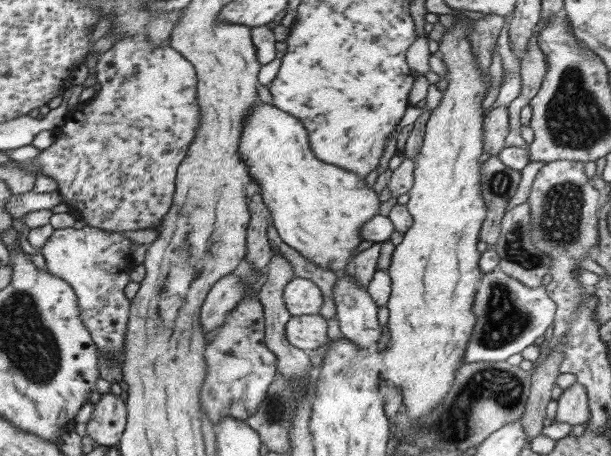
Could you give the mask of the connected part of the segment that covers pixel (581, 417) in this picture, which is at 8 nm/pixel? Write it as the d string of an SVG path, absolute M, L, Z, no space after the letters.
M575 382L563 390L562 395L558 399L555 421L568 423L571 426L587 425L587 422L590 421L590 407L588 404L588 393L584 385Z

